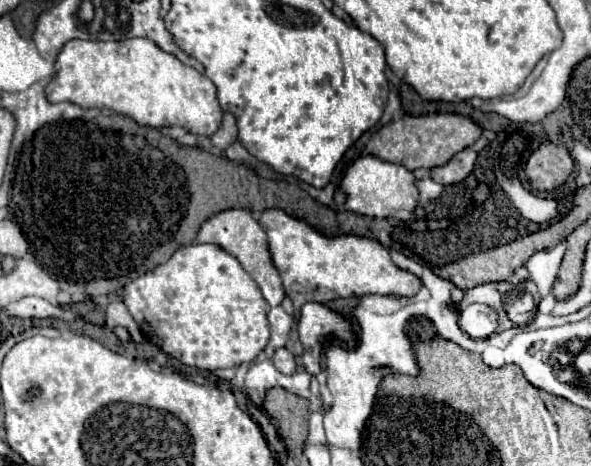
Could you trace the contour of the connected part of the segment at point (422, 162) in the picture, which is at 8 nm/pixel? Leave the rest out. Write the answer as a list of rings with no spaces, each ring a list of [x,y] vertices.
[[[435,113],[423,117],[405,115],[403,119],[381,127],[367,143],[365,153],[375,155],[389,163],[399,163],[409,171],[421,167],[433,169],[445,165],[455,153],[471,147],[479,137],[481,137],[481,127],[463,115],[455,115],[455,113]]]

